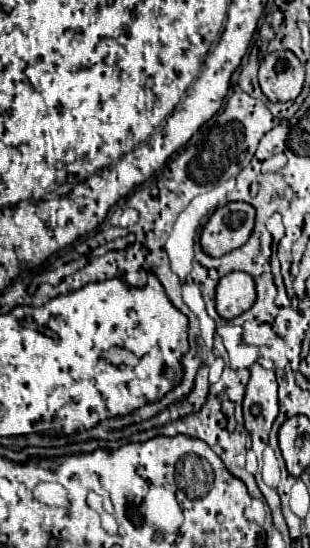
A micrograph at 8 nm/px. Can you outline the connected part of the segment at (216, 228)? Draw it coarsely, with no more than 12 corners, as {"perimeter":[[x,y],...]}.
{"perimeter":[[244,201],[218,207],[200,245],[212,257],[242,247],[256,221]]}

